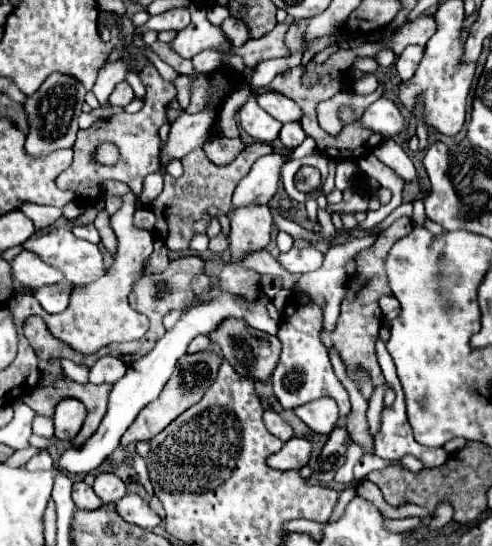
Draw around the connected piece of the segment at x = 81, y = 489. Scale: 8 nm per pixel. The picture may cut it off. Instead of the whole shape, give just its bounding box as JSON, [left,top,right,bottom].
[71,482,103,510]

